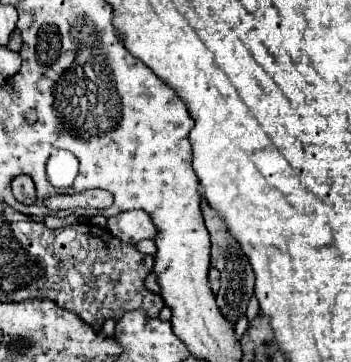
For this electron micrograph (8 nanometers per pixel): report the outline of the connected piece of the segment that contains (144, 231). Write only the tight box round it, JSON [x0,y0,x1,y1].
[108,210,158,244]

